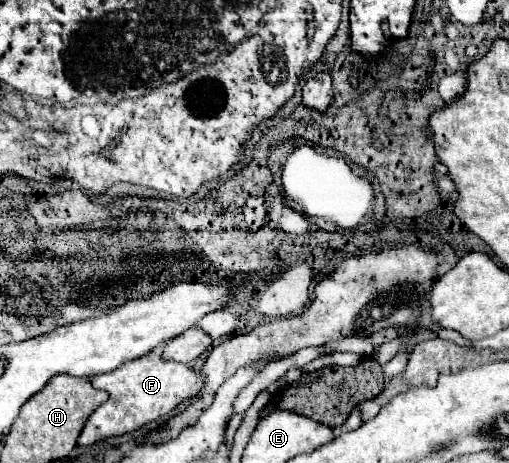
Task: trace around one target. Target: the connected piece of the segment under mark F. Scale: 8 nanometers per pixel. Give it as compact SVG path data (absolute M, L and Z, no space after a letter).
M150 352L142 358L124 362L120 368L106 372L102 376L92 378L92 386L106 390L108 400L100 408L94 410L92 418L88 418L82 434L78 436L78 446L92 446L112 436L124 436L128 432L136 432L146 424L166 420L178 408L188 404L192 398L202 394L200 372L194 372L186 364L164 362L158 354Z

